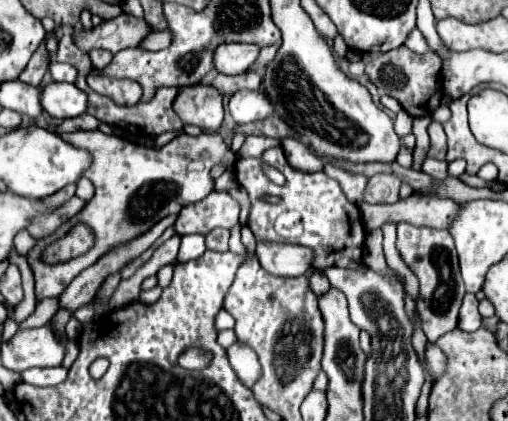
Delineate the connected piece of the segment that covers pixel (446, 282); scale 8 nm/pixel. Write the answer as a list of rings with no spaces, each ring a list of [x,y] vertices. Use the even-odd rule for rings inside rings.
[[[402,222],[398,226],[398,240],[396,248],[404,262],[414,270],[414,274],[420,280],[420,296],[418,296],[418,314],[422,320],[424,334],[430,342],[438,340],[442,334],[454,330],[458,324],[458,310],[462,306],[462,298],[466,294],[460,266],[458,266],[458,254],[454,248],[454,240],[448,230],[428,230],[428,228],[416,228]]]

